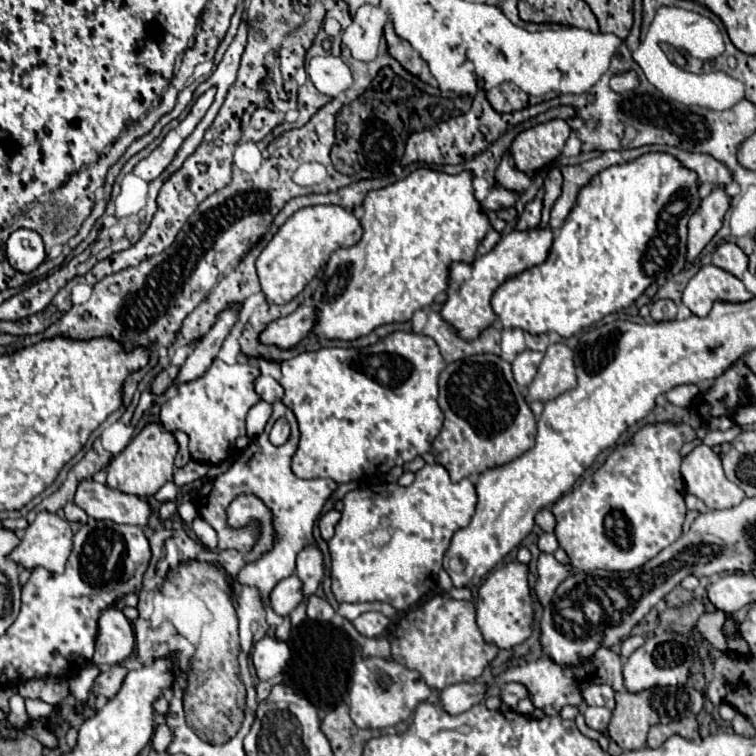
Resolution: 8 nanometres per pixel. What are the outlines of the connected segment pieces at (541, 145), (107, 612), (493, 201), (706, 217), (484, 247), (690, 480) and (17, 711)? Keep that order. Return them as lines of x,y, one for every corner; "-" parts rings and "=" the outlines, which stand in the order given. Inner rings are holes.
550,119
524,129
512,141
512,157
520,171
536,171
552,163
564,149
570,125
564,119
=
118,597
110,607
106,607
98,619
98,635
96,635
96,653
94,653
94,663
98,667
112,667
112,665
118,665
122,663
124,659
128,659
134,651
134,645
136,645
136,639
134,639
134,631
132,631
132,625
130,621
124,617
124,613
116,607
116,603
120,601
122,597
=
496,185
496,187
490,189
488,197
482,201
482,207
484,207
484,211
498,211
504,205
516,205
516,201
518,201
518,193
516,191
506,189
502,185
=
714,187
712,193
702,201
700,209
690,217
688,223
688,261
696,259
700,251
710,243
716,231
722,227
724,213
728,211
730,197
724,187
=
490,229
490,231
486,233
486,237
480,241
480,245
478,245
478,253
480,253
480,255
488,253
488,251
498,243
498,239
500,239
500,233
494,231
494,229
=
704,443
682,459
686,491
706,503
708,509
728,509
744,499
744,491
726,479
720,457
=
14,693
10,697
10,715
8,715
8,721
16,727
16,729
22,729
24,723
28,721
28,713
24,709
24,697

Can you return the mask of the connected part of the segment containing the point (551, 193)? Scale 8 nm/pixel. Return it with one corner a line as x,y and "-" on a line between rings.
552,167
544,179
544,195
542,195
542,201
544,201
544,207
542,207
542,221
538,223
538,229
546,229
548,227
548,217
550,217
550,207
554,205
554,201
558,199
560,195
560,189
562,189
562,175
560,175
560,169
558,167

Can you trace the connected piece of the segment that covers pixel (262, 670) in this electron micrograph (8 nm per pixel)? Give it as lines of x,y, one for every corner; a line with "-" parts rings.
266,635
254,645
252,659
254,659
258,677
262,681
268,681
268,679
278,677
282,669
286,667
290,659
290,647
286,641
280,641
274,635

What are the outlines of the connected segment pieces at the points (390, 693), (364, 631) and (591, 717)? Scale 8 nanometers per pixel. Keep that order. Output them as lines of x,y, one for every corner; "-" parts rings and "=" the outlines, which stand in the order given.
366,657
356,663
350,685
350,717
360,729
384,729
408,721
418,703
426,701
430,687
418,671
406,669
398,661
=
368,611
368,613
362,613
360,617
356,617
352,621
352,625
364,637
380,637
388,629
390,619
378,611
=
588,707
584,711
584,717
586,717
588,727
592,727
592,729
596,729
600,733
606,733
610,717
612,717
612,711
606,709
606,707

